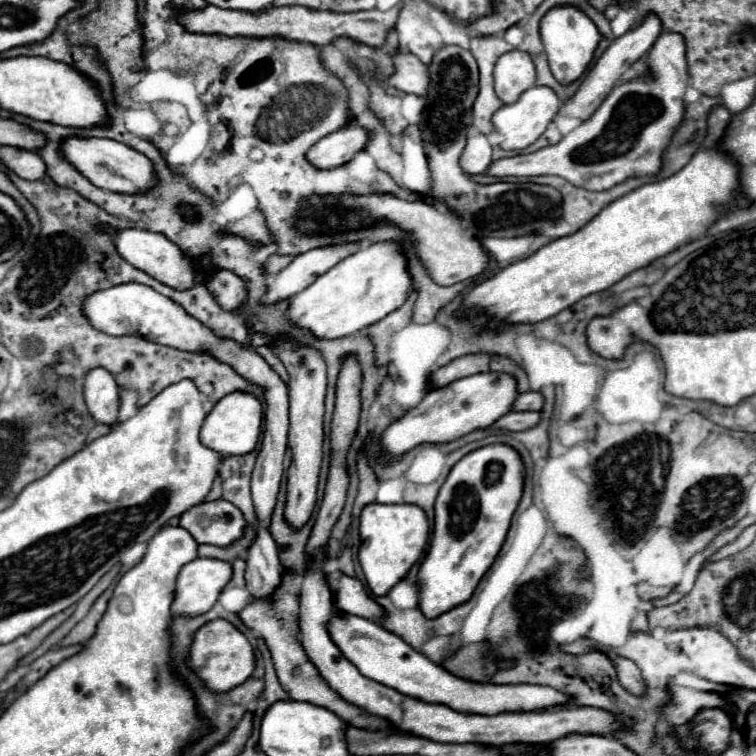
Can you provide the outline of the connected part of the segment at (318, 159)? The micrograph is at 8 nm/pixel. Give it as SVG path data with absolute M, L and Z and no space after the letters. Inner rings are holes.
M350 124L338 132L324 136L318 144L308 150L308 160L316 168L334 168L352 160L360 150L366 148L370 134L356 124Z

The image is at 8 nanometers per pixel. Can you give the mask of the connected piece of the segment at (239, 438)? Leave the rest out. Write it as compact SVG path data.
M230 392L220 398L204 420L200 430L200 440L204 446L216 450L218 454L248 454L254 450L260 438L262 424L262 404L250 392Z

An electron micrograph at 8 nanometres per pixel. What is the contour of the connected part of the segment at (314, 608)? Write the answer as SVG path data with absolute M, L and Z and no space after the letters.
M348 354L342 358L340 374L336 382L336 406L332 416L332 434L330 434L330 470L328 470L328 482L324 500L320 504L314 528L310 532L310 538L306 542L306 572L300 588L300 640L302 646L312 660L312 664L318 668L318 672L326 678L326 682L350 704L356 704L364 708L370 714L376 714L388 722L392 722L396 728L404 732L412 732L416 736L434 740L434 742L476 742L486 746L502 746L510 742L522 742L522 744L550 744L552 740L560 740L564 736L580 734L580 736L614 736L618 732L628 732L632 726L628 726L618 714L602 710L602 708L590 708L590 706L576 706L576 708L562 708L562 710L546 710L546 712L526 712L526 714L496 714L496 716L478 716L478 714L460 714L456 710L450 710L440 704L426 704L420 700L414 700L410 696L404 696L384 684L378 684L374 680L368 680L360 674L360 670L336 648L334 640L328 632L328 620L334 614L332 606L332 592L326 580L324 564L328 560L328 540L330 532L340 518L342 506L346 502L346 492L350 484L348 476L348 464L346 456L350 450L350 444L356 436L358 422L360 422L360 388L362 388L362 366L356 354Z

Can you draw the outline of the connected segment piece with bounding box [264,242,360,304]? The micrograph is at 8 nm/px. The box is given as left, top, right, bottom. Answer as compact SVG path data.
M342 242L342 244L312 248L296 256L296 260L288 268L270 276L264 302L274 304L278 300L302 292L304 288L308 288L308 284L316 280L316 276L328 272L328 268L336 266L340 260L352 256L358 250L360 250L360 242Z

